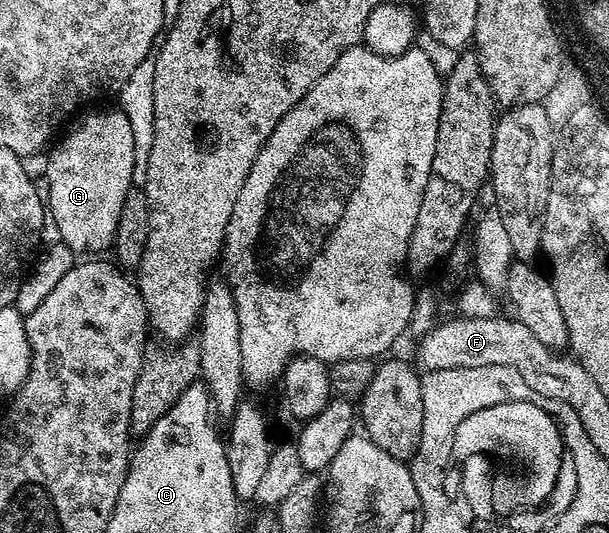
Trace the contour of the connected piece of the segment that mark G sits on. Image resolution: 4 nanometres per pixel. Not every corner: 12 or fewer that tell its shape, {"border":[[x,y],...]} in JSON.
{"border":[[121,112],[56,139],[47,214],[74,255],[114,245],[134,185]]}

